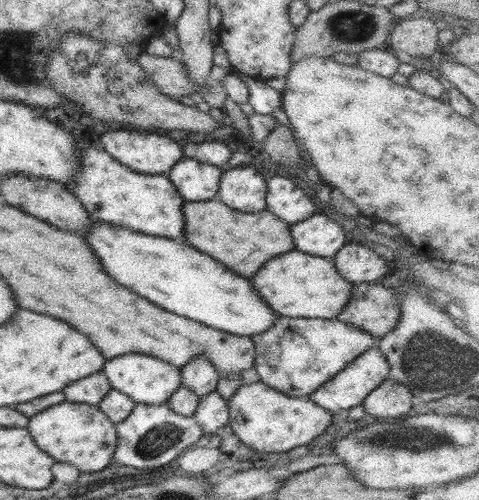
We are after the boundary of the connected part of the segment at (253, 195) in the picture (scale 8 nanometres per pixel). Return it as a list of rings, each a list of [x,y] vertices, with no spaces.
[[[235,166],[222,172],[214,199],[240,212],[257,213],[266,209],[267,188],[259,171]]]

